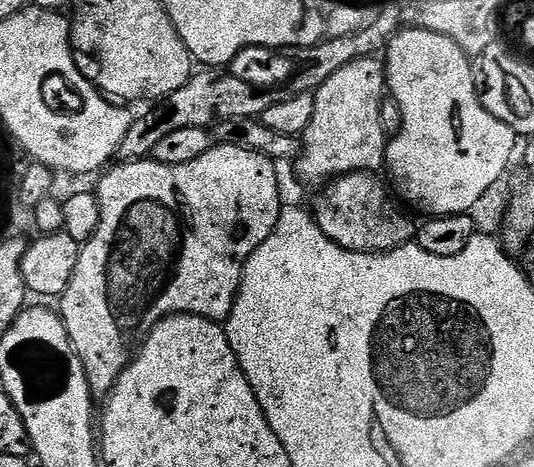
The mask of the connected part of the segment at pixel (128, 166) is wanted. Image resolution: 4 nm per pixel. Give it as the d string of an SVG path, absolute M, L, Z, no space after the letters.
M215 143L208 150L208 154L200 154L196 162L188 162L184 166L164 166L149 158L128 160L107 167L97 177L99 180L96 195L100 204L100 226L96 226L96 234L92 234L92 238L81 245L76 262L76 274L72 274L72 282L68 282L68 290L60 297L62 303L60 315L68 330L68 338L82 360L91 397L109 397L110 391L114 389L114 383L120 378L122 371L129 366L132 349L139 343L144 330L155 328L166 317L203 316L205 320L222 322L229 316L234 300L238 297L238 287L242 284L242 269L246 266L246 260L262 245L264 238L272 234L284 207L282 192L278 189L278 172L274 168L277 168L275 161L260 155L259 152L244 150L240 146Z

